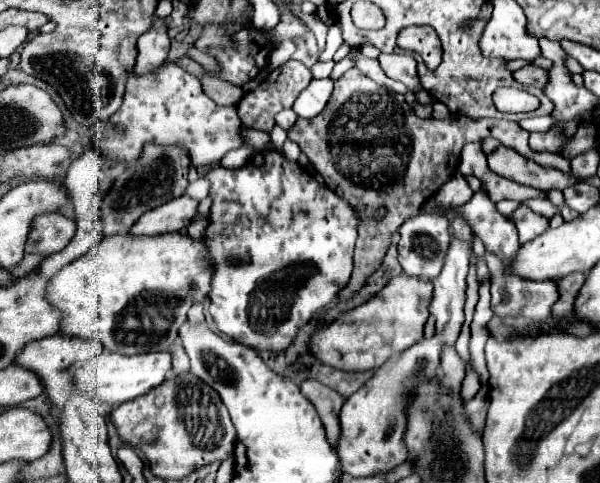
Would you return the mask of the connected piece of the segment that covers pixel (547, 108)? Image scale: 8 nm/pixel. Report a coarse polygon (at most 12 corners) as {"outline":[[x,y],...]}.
{"outline":[[535,88],[535,94],[541,100],[541,106],[531,116],[543,116],[553,112],[553,102]]}

